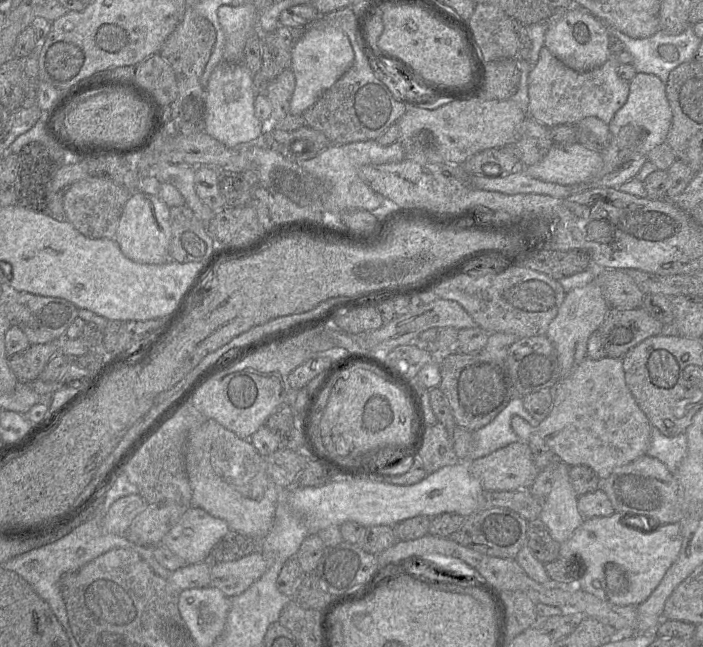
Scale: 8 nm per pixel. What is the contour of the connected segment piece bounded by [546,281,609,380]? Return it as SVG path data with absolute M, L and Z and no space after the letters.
M594 281L566 293L556 317L546 331L547 338L557 352L559 380L568 376L587 357L587 341L598 330L608 310L609 306Z

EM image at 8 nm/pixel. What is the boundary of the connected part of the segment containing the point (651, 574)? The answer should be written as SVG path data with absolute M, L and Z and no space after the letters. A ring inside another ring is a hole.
M618 512L606 517L584 519L566 541L559 545L559 557L574 560L577 568L577 587L601 600L620 606L638 606L656 589L667 570L676 561L681 548L679 523L656 525L650 531L640 531L628 526L631 516Z

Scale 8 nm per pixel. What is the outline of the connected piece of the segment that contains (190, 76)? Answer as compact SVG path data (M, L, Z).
M188 6L184 16L167 38L159 54L172 66L177 80L177 96L170 104L172 121L178 133L189 135L205 132L207 84L216 63L223 61L224 49L216 44L213 25Z

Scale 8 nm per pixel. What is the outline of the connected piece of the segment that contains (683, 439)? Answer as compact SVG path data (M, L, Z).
M651 426L651 442L646 455L661 461L667 469L675 474L687 454L687 437L680 433L674 437L663 435Z

